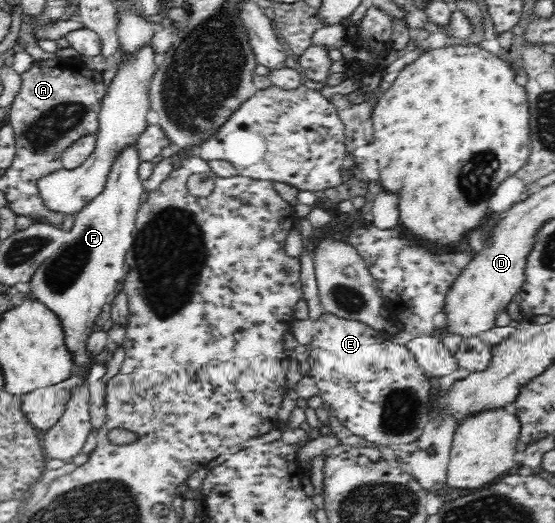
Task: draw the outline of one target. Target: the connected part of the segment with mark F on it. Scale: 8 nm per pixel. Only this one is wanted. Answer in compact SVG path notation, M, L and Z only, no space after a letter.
M135 144L128 146L124 153L121 153L115 164L108 172L108 180L102 192L91 200L84 208L80 209L74 215L73 226L67 232L67 239L60 245L57 251L54 251L50 257L41 262L36 269L35 275L29 280L30 293L28 297L44 304L49 308L60 321L61 330L64 333L64 344L69 354L72 355L73 368L76 372L85 372L89 374L90 369L95 364L90 351L88 351L88 336L91 336L97 327L96 318L99 318L104 304L108 302L108 295L113 292L119 292L118 282L122 282L124 274L124 260L126 260L126 246L130 240L130 234L134 230L135 216L142 202L143 189L142 180L138 177L138 167L142 162L138 157L138 148Z

